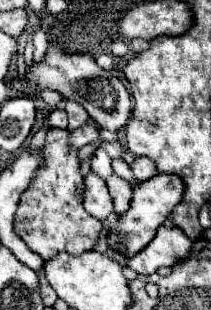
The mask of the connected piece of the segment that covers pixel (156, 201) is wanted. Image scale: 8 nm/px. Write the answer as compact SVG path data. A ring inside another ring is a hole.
M156 174L154 178L136 184L132 202L130 202L130 210L126 210L126 214L118 216L118 226L108 230L108 246L114 252L122 254L124 258L130 258L130 256L138 254L140 250L144 250L150 244L150 240L154 238L156 230L170 216L174 206L182 200L182 194L184 194L184 184L174 174Z

